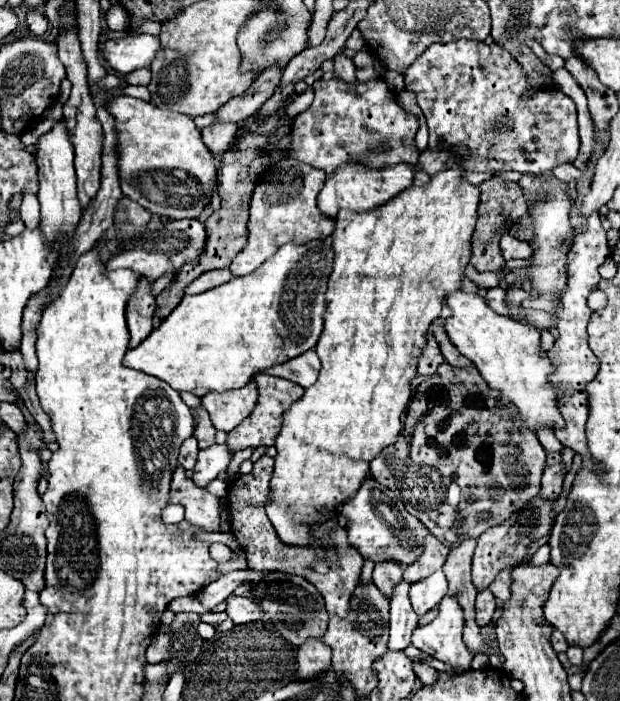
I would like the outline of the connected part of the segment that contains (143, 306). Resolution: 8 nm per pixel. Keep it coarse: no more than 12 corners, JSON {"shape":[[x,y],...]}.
{"shape":[[140,277],[126,307],[128,347],[152,333],[154,297]]}

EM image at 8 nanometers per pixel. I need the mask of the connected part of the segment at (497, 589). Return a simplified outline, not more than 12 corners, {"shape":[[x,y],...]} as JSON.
{"shape":[[502,571],[490,585],[496,599],[512,597],[510,571]]}

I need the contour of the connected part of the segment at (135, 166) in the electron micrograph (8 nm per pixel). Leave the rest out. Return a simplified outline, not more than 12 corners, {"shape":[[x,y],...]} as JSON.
{"shape":[[112,99],[122,193],[198,219],[218,167],[188,115]]}

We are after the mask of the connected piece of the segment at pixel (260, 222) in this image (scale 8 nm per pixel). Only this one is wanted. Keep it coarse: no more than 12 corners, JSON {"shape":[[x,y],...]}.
{"shape":[[294,159],[252,193],[248,243],[232,275],[290,241],[326,239],[316,195],[326,173]]}

